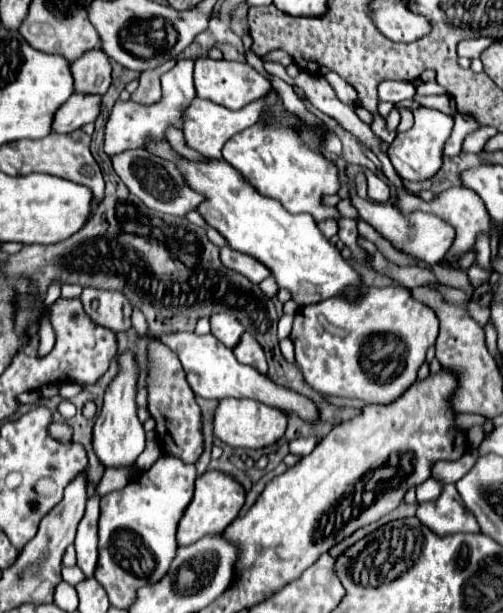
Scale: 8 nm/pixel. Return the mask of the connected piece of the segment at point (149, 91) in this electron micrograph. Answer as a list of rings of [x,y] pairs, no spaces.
[[[167,61],[163,63],[161,67],[157,69],[151,69],[151,71],[145,71],[141,73],[141,79],[139,79],[139,87],[137,91],[131,95],[131,99],[135,103],[143,103],[143,105],[151,105],[151,103],[157,103],[161,99],[161,85],[159,85],[159,79],[165,71],[169,71],[171,67],[175,65],[175,61]]]

